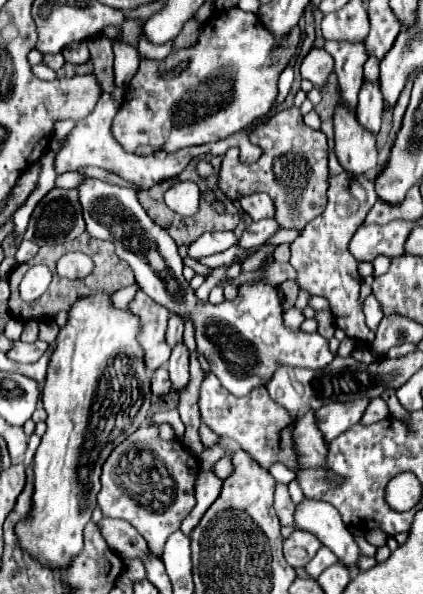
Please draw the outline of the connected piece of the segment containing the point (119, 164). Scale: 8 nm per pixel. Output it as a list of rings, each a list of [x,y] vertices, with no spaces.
[[[102,94],[94,112],[86,118],[86,120],[80,120],[76,122],[76,126],[72,128],[72,132],[66,136],[64,144],[60,146],[58,154],[56,154],[56,160],[54,160],[54,168],[56,168],[56,176],[64,174],[64,172],[76,172],[84,166],[100,166],[100,168],[106,168],[130,182],[136,182],[140,188],[150,188],[154,186],[156,182],[160,182],[162,178],[172,178],[172,176],[178,176],[178,172],[182,172],[190,160],[194,156],[204,156],[204,154],[212,154],[212,156],[222,156],[228,148],[232,146],[238,146],[240,150],[240,160],[245,163],[252,163],[259,159],[262,154],[260,148],[256,148],[248,136],[252,130],[242,130],[238,134],[232,134],[228,136],[226,140],[218,140],[218,142],[210,142],[210,144],[204,144],[204,146],[194,146],[194,148],[184,148],[184,150],[178,150],[174,154],[168,154],[168,152],[154,152],[150,156],[134,156],[130,152],[126,152],[112,136],[110,136],[110,124],[112,124],[112,118],[114,114],[118,112],[118,104],[112,100],[110,94]]]

